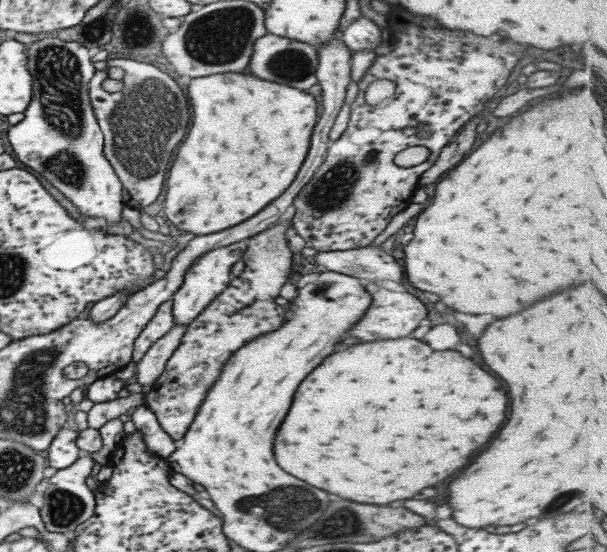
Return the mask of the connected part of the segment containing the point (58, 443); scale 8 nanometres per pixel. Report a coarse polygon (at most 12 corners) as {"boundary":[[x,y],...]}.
{"boundary":[[56,431],[46,449],[47,463],[66,468],[82,454],[76,431]]}

